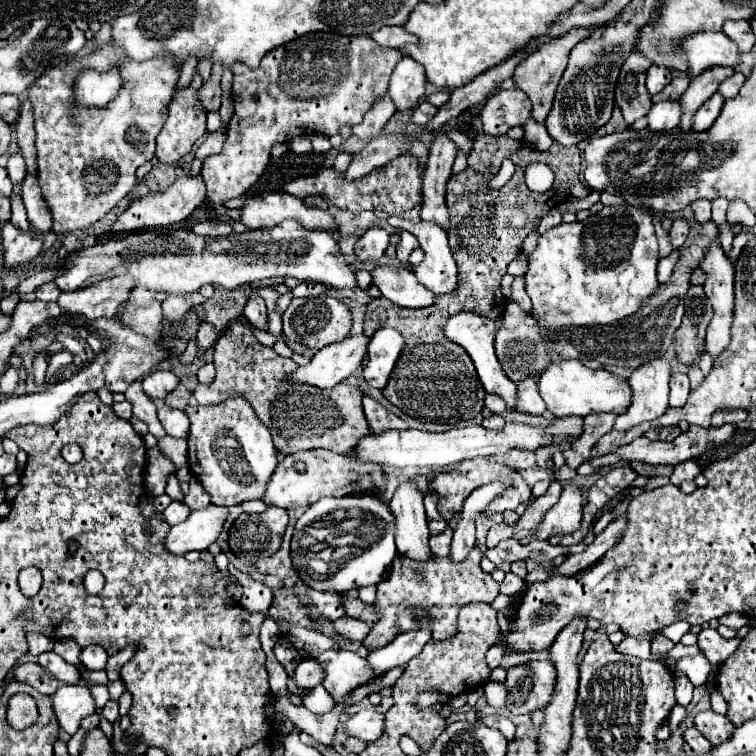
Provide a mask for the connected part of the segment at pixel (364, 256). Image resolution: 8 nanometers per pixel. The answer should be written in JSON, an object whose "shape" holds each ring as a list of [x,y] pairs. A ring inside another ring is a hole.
{"shape":[[[370,228],[358,242],[356,242],[356,256],[360,260],[378,260],[390,244],[390,232],[384,228]]]}

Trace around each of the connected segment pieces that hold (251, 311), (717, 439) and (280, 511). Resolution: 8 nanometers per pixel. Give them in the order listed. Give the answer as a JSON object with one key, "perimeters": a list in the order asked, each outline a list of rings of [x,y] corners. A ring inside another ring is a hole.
{"perimeters":[[[[252,290],[248,304],[244,306],[244,318],[250,320],[250,324],[256,326],[258,330],[266,330],[266,306],[258,290]]],[[[724,424],[720,428],[702,428],[702,426],[690,426],[688,432],[682,432],[672,442],[660,442],[660,440],[648,440],[646,436],[636,438],[630,444],[624,444],[614,450],[622,460],[632,462],[648,462],[648,464],[680,464],[694,456],[704,454],[708,446],[724,444],[734,434],[732,424]]],[[[268,508],[262,514],[240,514],[228,532],[230,550],[238,560],[256,564],[280,548],[286,526],[288,512],[284,508]]]]}

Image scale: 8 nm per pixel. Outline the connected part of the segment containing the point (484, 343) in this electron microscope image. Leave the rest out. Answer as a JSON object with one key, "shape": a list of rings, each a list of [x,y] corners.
{"shape":[[[458,312],[452,318],[448,318],[448,322],[444,326],[444,336],[468,352],[468,356],[472,358],[472,362],[476,366],[476,372],[478,372],[478,378],[480,378],[484,390],[502,396],[508,404],[508,410],[512,410],[512,402],[516,402],[516,384],[504,374],[504,370],[500,368],[500,362],[496,360],[496,354],[494,354],[494,334],[498,328],[500,328],[500,320],[492,322],[492,320],[486,320],[484,316],[478,316],[472,312]]]}

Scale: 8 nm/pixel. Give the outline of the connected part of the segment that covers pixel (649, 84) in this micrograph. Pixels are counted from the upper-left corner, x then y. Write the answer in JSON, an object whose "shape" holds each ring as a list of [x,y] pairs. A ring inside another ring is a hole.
{"shape":[[[650,66],[648,68],[648,76],[646,76],[646,88],[648,92],[654,96],[658,92],[662,92],[664,86],[668,86],[668,82],[672,80],[672,72],[664,66]]]}

